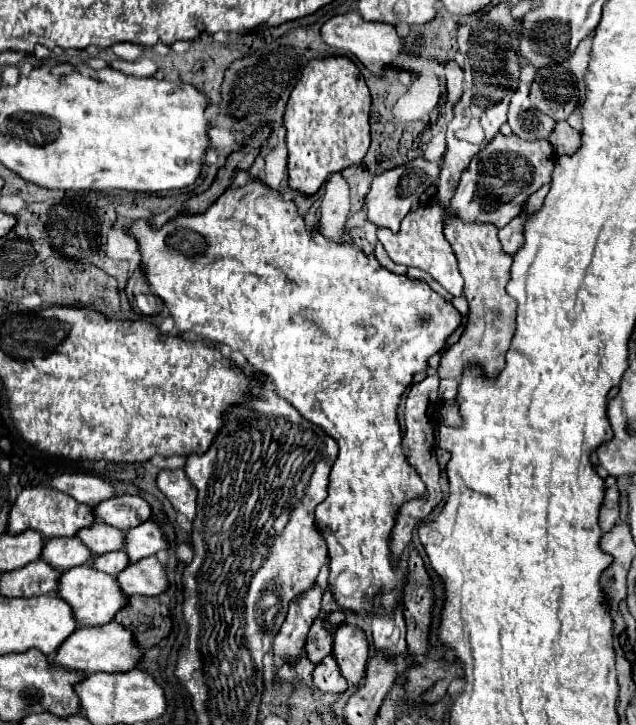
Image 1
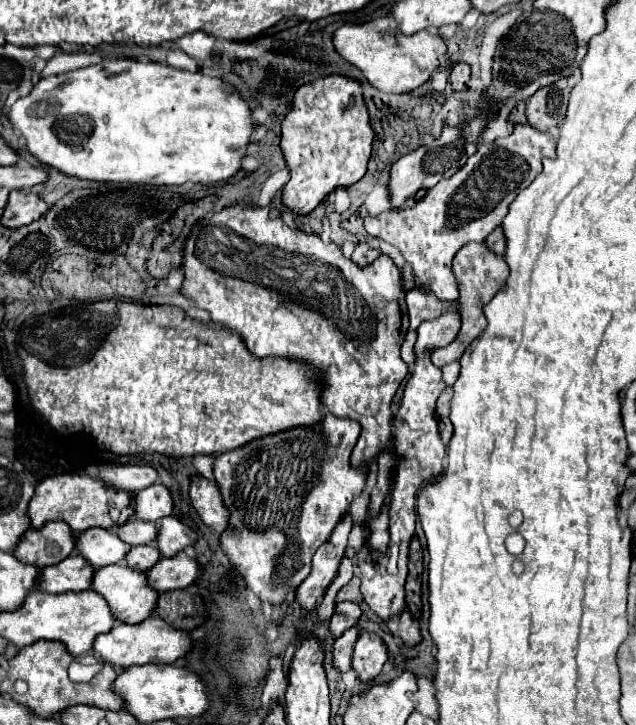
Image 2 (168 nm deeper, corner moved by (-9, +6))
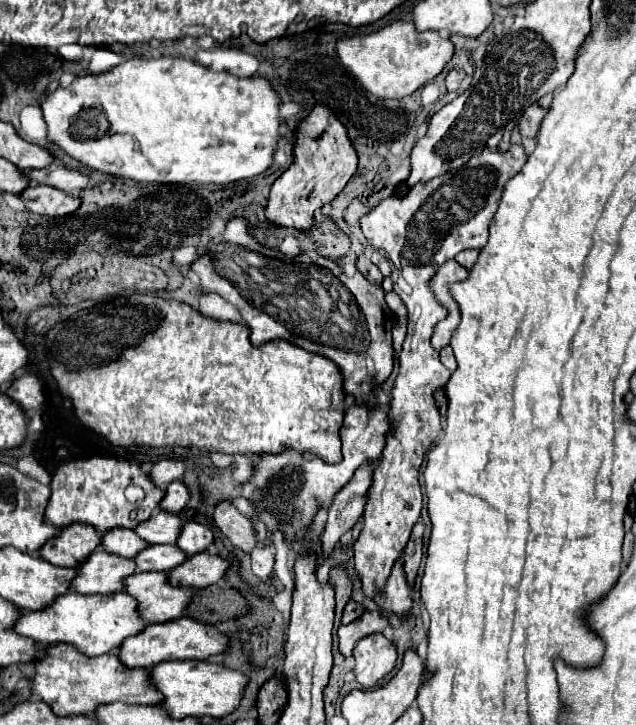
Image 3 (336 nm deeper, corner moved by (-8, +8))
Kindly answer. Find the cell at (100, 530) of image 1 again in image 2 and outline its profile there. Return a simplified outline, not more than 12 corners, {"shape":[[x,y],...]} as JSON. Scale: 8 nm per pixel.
{"shape":[[131,517],[115,533],[127,545],[153,543],[157,523]]}

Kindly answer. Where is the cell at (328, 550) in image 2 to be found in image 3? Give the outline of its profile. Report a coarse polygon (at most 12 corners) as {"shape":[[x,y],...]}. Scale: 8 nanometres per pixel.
{"shape":[[364,463],[334,495],[322,549],[326,555],[362,517],[374,463]]}

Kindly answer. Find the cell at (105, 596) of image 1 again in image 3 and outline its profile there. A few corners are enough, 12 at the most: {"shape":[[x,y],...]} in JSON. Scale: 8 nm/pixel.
{"shape":[[134,573],[124,591],[138,601],[146,623],[184,615],[188,587],[166,573]]}

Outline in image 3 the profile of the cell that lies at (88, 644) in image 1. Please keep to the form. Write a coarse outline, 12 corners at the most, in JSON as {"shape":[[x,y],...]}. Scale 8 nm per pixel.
{"shape":[[182,617],[122,643],[126,667],[208,659],[228,649],[214,625]]}

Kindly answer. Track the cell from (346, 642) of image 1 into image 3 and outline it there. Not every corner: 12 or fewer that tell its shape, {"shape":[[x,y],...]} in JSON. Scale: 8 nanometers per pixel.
{"shape":[[382,633],[356,645],[356,681],[370,689],[394,671],[398,653]]}

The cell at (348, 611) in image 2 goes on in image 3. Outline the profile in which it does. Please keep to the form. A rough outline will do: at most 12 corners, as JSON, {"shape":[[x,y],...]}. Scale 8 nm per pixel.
{"shape":[[348,601],[342,623],[352,623],[364,613],[356,601]]}

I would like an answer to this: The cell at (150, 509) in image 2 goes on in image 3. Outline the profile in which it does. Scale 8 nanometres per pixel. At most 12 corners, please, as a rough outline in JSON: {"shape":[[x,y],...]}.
{"shape":[[180,481],[168,485],[160,509],[180,513],[190,499],[188,487]]}

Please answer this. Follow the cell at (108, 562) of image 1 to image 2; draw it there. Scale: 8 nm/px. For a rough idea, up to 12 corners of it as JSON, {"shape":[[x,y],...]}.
{"shape":[[137,545],[127,553],[127,567],[145,571],[161,559],[155,545]]}

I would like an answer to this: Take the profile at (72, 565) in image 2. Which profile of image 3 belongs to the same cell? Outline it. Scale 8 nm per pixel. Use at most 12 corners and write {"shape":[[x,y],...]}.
{"shape":[[96,549],[72,585],[78,593],[118,593],[134,559]]}

